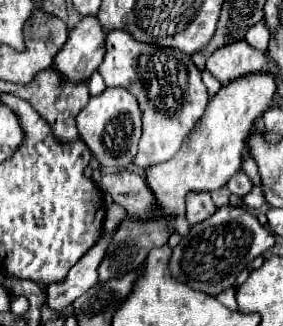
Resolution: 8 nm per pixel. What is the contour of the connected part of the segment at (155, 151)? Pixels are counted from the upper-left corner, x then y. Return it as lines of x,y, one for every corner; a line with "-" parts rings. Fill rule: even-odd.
127,31
107,33
107,53
99,73
107,87
125,87
139,101
143,113
143,137
139,141
135,165
143,169
163,163
179,151
183,139
195,127
209,101
207,87
201,81
201,71
193,65
187,53
169,47
157,49
149,43
137,41
-
155,53
157,57
153,57

